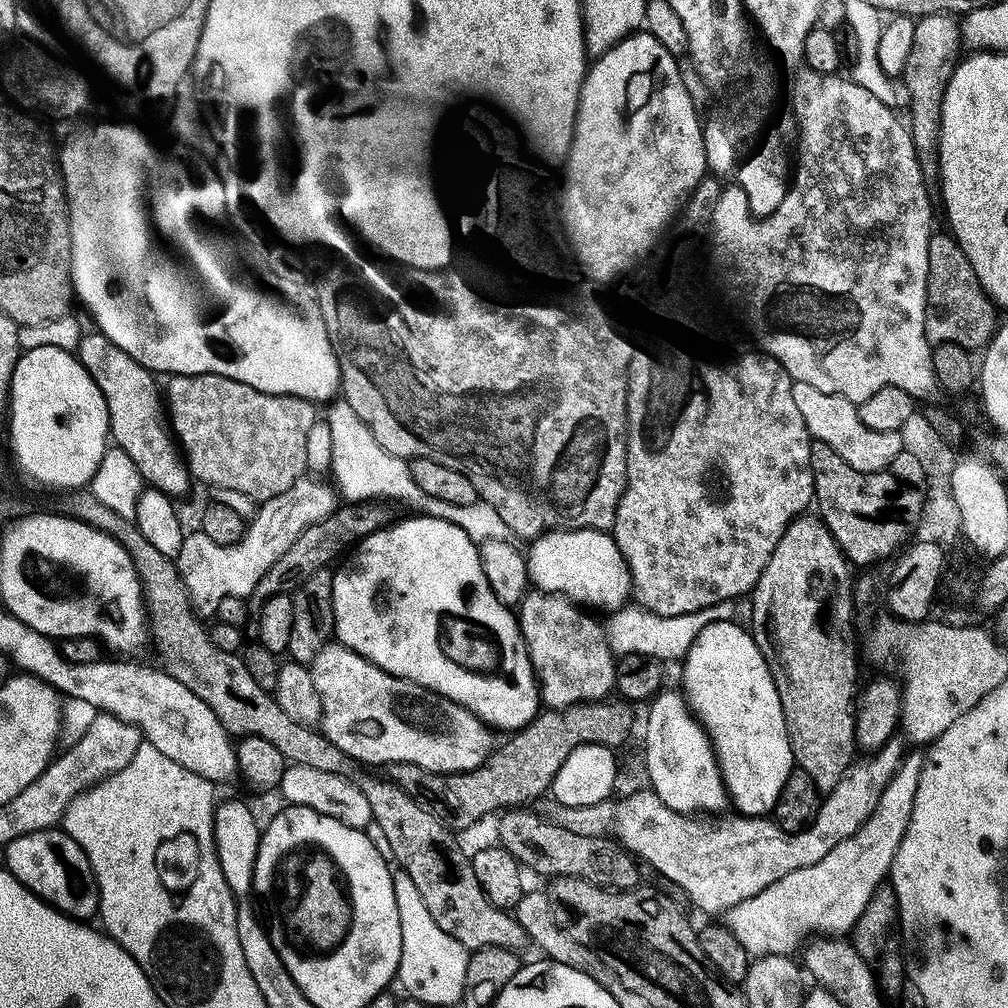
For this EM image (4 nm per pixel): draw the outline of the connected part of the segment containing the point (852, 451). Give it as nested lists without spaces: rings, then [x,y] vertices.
[[[797,380],[792,381],[792,393],[798,411],[806,421],[806,430],[813,440],[821,440],[832,450],[838,450],[838,454],[842,454],[842,458],[847,464],[854,466],[854,470],[881,472],[883,468],[890,466],[890,462],[894,462],[894,458],[898,458],[900,452],[905,451],[899,431],[870,430],[862,419],[859,407],[846,398],[838,394],[826,394],[815,386]]]

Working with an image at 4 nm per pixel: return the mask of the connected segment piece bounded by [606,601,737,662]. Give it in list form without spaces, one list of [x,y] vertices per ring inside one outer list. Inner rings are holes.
[[[733,601],[715,603],[714,606],[704,607],[700,611],[690,614],[664,616],[654,614],[637,604],[627,604],[623,608],[615,609],[606,620],[608,644],[615,655],[630,653],[650,654],[665,662],[672,659],[679,661],[687,655],[688,650],[698,638],[698,634],[706,626],[715,621],[733,621],[736,616],[737,605]]]

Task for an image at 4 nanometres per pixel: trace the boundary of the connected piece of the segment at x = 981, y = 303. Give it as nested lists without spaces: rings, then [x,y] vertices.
[[[933,231],[930,238],[924,333],[933,346],[957,344],[969,350],[983,350],[996,334],[998,308],[982,286],[978,274],[974,274],[974,266],[970,266],[970,258],[966,258],[956,237],[944,232]]]

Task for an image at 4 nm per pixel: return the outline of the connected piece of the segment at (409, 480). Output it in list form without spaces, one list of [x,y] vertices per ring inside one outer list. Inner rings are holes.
[[[342,396],[333,399],[327,408],[324,420],[329,424],[331,431],[332,467],[330,470],[332,475],[334,474],[336,480],[334,484],[339,495],[347,503],[396,500],[412,507],[412,510],[421,515],[442,518],[446,522],[454,522],[454,526],[462,526],[462,530],[466,530],[470,539],[477,542],[489,537],[504,538],[509,535],[506,522],[498,518],[498,510],[494,510],[494,506],[490,506],[486,501],[478,498],[470,502],[470,506],[454,506],[454,502],[443,502],[421,490],[410,475],[408,461],[378,446],[373,432]]]

